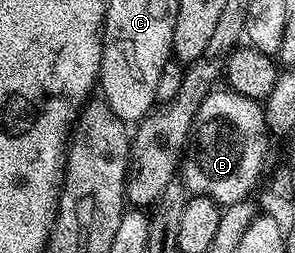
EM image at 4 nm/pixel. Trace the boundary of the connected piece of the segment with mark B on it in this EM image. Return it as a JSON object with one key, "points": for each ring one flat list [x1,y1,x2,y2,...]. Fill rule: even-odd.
{"points":[[214,88,202,100,202,108,194,116,192,131,188,134,185,158,181,163,180,178,189,195,214,200,221,208,245,201,255,188,264,170,264,157,268,154,269,135,264,124,264,107,255,98,237,94,231,88]]}

